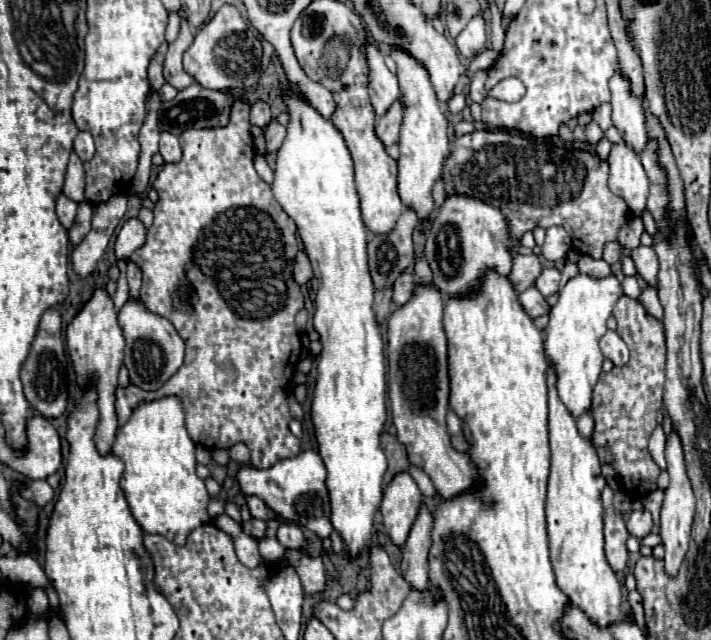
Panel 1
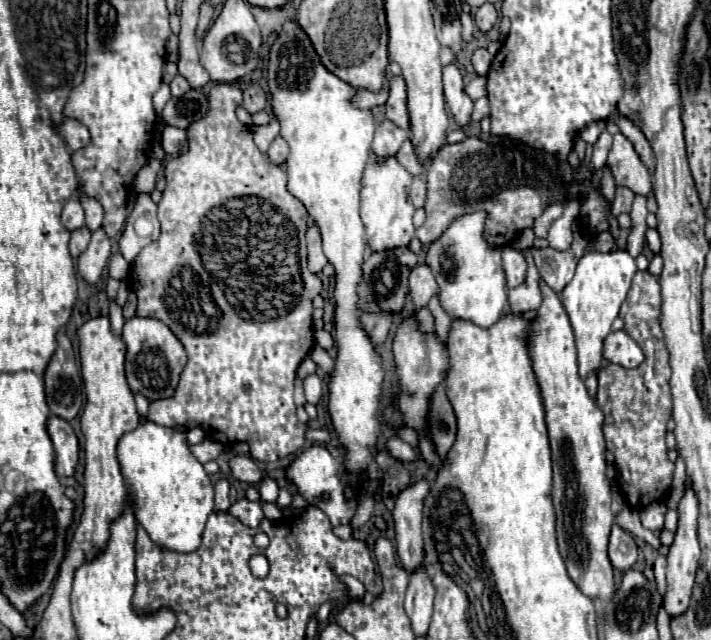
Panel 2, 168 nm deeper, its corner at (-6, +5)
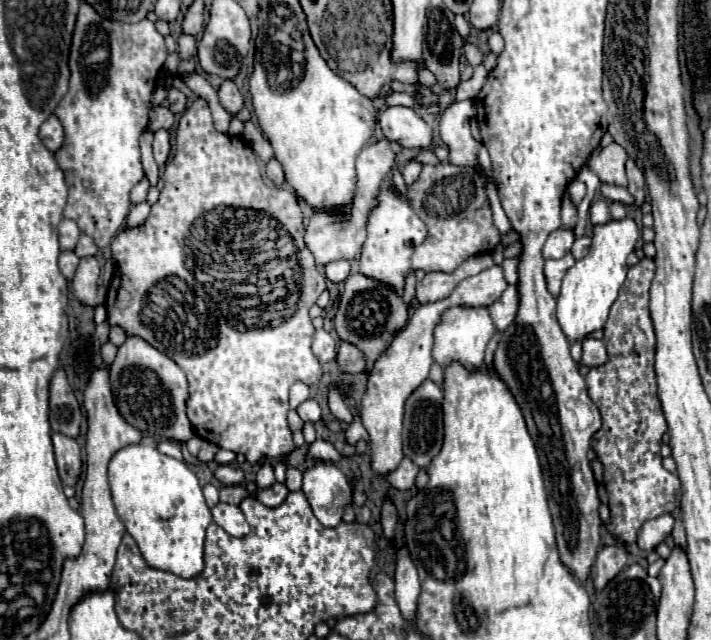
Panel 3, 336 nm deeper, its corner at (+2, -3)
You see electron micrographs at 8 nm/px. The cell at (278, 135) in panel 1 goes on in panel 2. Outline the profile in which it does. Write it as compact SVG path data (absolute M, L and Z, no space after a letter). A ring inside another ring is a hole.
M280 135L270 143L268 157L270 157L272 163L276 163L276 165L284 165L284 161L286 161L286 157L288 157L288 143L286 143Z

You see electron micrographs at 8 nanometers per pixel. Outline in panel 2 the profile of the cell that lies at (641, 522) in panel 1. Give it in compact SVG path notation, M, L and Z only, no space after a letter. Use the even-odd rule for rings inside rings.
M654 501L652 505L646 505L644 509L640 509L640 521L646 529L660 531L664 527L664 513L666 513L666 505L660 501Z

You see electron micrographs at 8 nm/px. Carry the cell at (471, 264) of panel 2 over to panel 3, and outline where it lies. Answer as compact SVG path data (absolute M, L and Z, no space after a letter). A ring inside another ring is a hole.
M454 307L448 309L442 317L442 321L438 323L434 337L434 351L432 357L440 367L448 367L450 363L460 363L464 365L468 371L476 371L484 365L484 351L488 341L494 335L494 323L490 319L490 313L486 307L478 307L478 309L468 309L468 307Z

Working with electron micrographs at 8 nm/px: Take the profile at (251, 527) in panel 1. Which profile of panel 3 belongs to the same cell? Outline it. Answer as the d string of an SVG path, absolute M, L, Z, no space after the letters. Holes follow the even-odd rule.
M218 503L216 507L212 507L212 517L214 517L214 523L218 523L232 537L244 537L250 531L238 505Z

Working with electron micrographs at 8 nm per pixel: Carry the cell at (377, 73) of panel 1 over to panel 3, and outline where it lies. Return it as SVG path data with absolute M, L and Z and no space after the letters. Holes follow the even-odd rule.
M388 107L380 115L380 127L388 141L396 141L406 149L428 149L432 145L432 129L416 109Z

